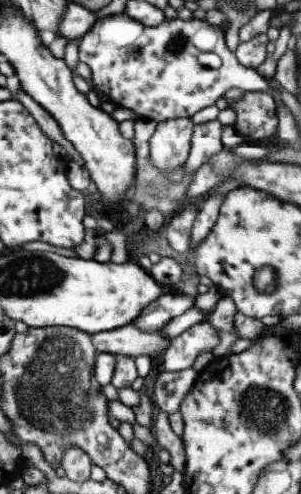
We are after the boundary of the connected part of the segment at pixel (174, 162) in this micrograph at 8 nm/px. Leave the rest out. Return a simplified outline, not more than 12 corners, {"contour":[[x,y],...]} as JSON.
{"contour":[[189,117],[156,123],[150,157],[174,173],[190,153],[194,122]]}

